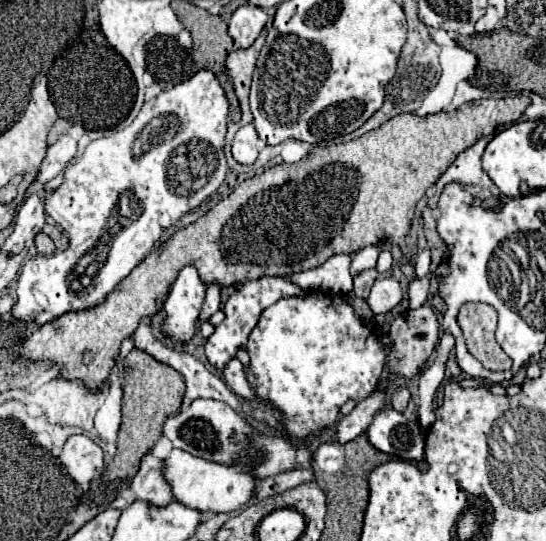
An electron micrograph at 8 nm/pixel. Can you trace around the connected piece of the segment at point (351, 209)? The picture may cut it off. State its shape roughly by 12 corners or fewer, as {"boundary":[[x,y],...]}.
{"boundary":[[527,94],[399,114],[247,178],[21,346],[99,386],[187,264],[289,276],[381,240]]}

